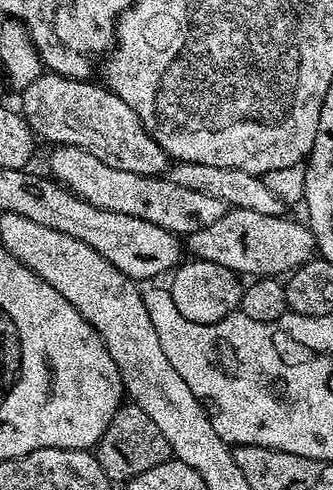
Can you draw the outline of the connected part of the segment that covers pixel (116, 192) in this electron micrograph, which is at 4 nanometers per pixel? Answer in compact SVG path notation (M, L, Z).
M70 145L56 146L52 152L48 170L52 180L64 185L76 197L100 209L135 215L135 219L147 219L147 223L155 223L155 227L163 227L174 235L188 235L203 227L211 227L211 223L223 219L227 212L226 205L212 195L202 195L200 191L172 185L164 176L148 177L131 171L119 171L115 167L107 167L103 159L95 159L91 151Z

